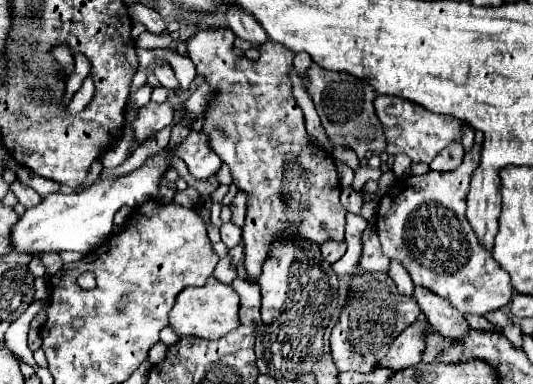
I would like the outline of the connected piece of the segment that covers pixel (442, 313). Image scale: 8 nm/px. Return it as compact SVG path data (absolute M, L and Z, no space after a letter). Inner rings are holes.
M414 287L414 299L426 315L428 323L440 331L444 337L460 339L468 331L468 321L458 313L448 299L442 299L428 291L426 287Z

